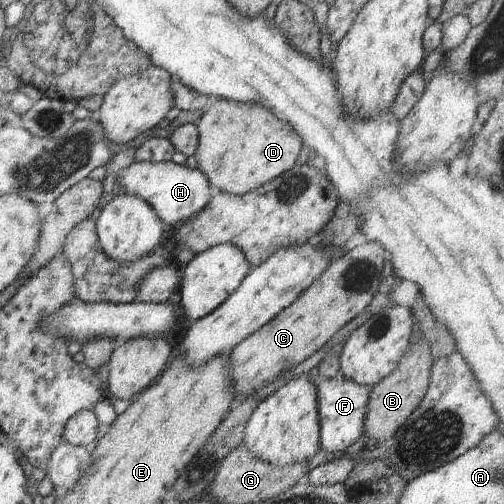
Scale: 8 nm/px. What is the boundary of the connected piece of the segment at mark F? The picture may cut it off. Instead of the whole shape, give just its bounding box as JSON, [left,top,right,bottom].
[316,379,371,452]

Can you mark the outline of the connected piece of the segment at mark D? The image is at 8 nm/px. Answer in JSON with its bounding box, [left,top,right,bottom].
[197,99,304,195]

